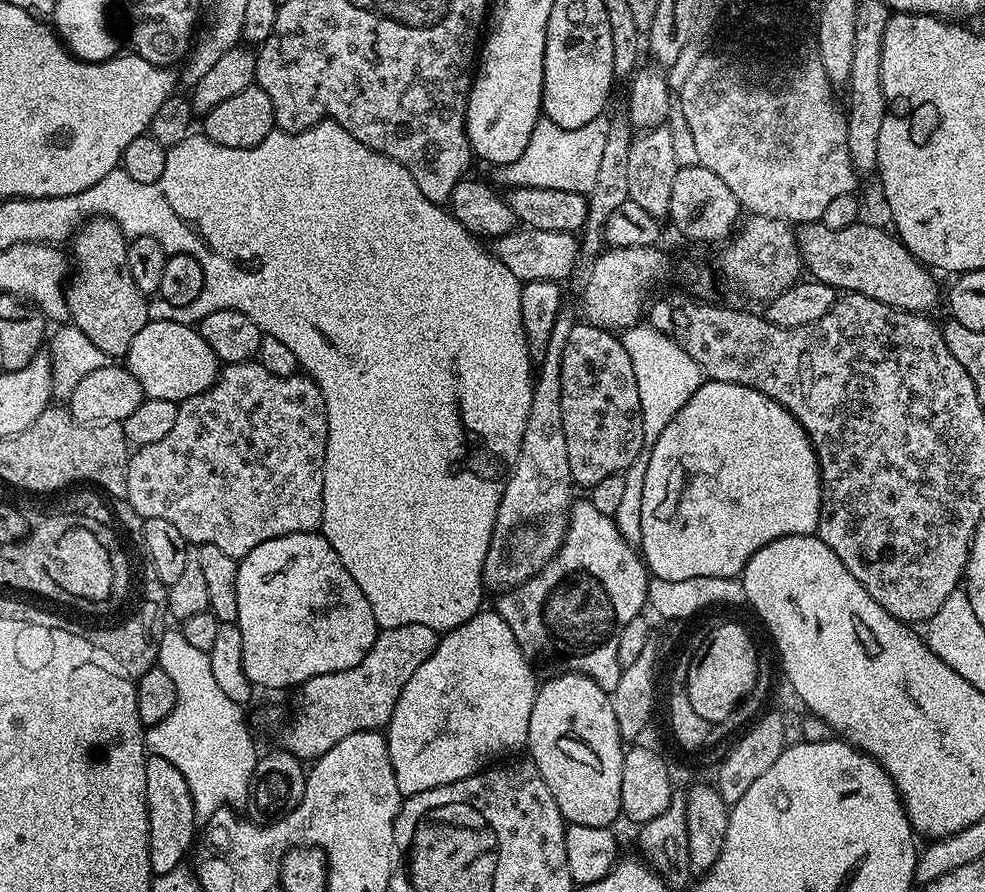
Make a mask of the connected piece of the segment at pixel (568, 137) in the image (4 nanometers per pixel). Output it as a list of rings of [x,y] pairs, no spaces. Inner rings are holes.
[[[541,122],[536,125],[530,134],[530,142],[526,150],[522,150],[522,158],[518,158],[512,164],[505,164],[501,169],[505,185],[511,187],[544,187],[557,188],[558,190],[587,193],[594,186],[594,175],[598,159],[598,132],[596,136],[595,123],[587,124],[584,128],[559,128],[556,124]],[[576,171],[588,172],[586,176],[576,176]]]

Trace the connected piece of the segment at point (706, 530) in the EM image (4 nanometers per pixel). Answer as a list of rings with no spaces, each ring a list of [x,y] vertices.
[[[705,379],[698,390],[670,418],[670,426],[658,434],[658,442],[654,442],[650,454],[650,466],[646,466],[646,482],[642,482],[642,538],[639,547],[642,559],[648,565],[648,571],[655,578],[666,578],[674,582],[682,582],[682,578],[726,578],[739,577],[748,560],[762,546],[787,536],[811,536],[820,526],[820,467],[816,461],[816,452],[812,449],[806,430],[774,398],[754,390],[750,386],[742,386],[734,382]]]

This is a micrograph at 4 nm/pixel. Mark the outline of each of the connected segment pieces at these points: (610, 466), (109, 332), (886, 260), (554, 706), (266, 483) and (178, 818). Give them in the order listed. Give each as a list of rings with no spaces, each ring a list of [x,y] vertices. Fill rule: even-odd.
[[[577,322],[574,330],[570,330],[570,338],[566,338],[566,350],[562,350],[562,430],[566,430],[566,454],[570,462],[570,474],[573,485],[591,490],[601,480],[618,476],[627,472],[628,467],[638,458],[644,445],[644,431],[642,430],[642,410],[638,398],[638,382],[634,378],[634,366],[630,362],[630,354],[626,354],[624,341],[615,331],[599,328],[587,322]]]
[[[97,216],[76,229],[71,237],[70,256],[80,265],[75,265],[66,284],[68,316],[71,323],[109,358],[127,357],[130,342],[149,322],[147,308],[149,301],[134,286],[130,265],[126,263],[129,237],[112,220]],[[76,259],[76,260],[75,260]]]
[[[821,222],[801,224],[795,229],[800,259],[811,279],[821,280],[845,293],[857,292],[866,298],[874,298],[904,312],[932,314],[939,304],[941,307],[942,288],[940,292],[932,277],[935,275],[912,255],[899,238],[888,232],[883,232],[876,224],[864,222],[838,230],[832,230]]]
[[[562,672],[551,678],[536,689],[527,755],[538,766],[569,825],[607,828],[622,816],[622,762],[626,751],[609,689],[577,672]]]
[[[258,362],[247,364],[224,364],[215,384],[202,394],[194,394],[194,398],[186,398],[179,401],[178,418],[170,434],[166,438],[154,442],[150,446],[136,448],[131,453],[128,461],[128,477],[126,486],[128,494],[126,497],[127,507],[132,508],[144,520],[150,518],[166,518],[177,528],[178,534],[188,541],[189,545],[199,546],[202,544],[213,544],[220,549],[226,550],[226,554],[242,558],[254,550],[262,542],[270,538],[278,538],[295,532],[314,532],[320,527],[322,518],[322,470],[326,458],[326,442],[328,441],[328,419],[326,418],[326,402],[322,398],[322,390],[313,382],[312,377],[307,374],[295,376],[279,376],[270,374]]]
[[[149,755],[146,759],[146,806],[148,807],[148,853],[150,866],[156,876],[173,872],[185,863],[184,855],[191,853],[194,841],[198,836],[198,817],[194,798],[190,794],[190,786],[186,786],[186,778],[166,758]]]

